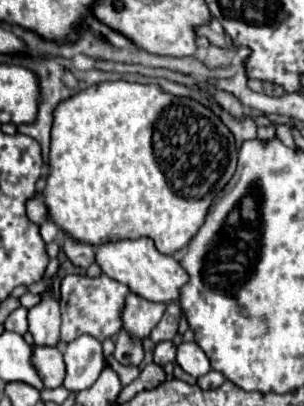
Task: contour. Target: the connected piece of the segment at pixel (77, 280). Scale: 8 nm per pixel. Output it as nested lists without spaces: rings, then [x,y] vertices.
[[[66,275],[60,283],[60,311],[62,311],[62,329],[60,345],[68,345],[80,335],[92,335],[98,341],[114,337],[120,331],[120,311],[128,295],[128,287],[110,279],[108,275],[88,277],[88,275]]]

